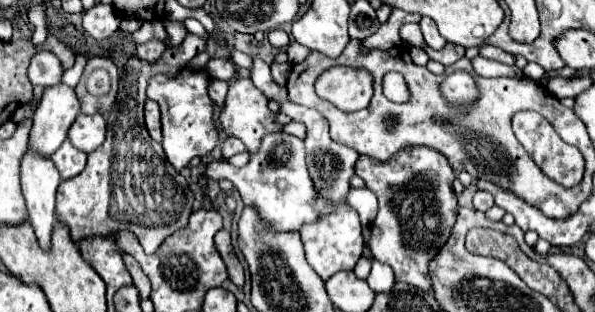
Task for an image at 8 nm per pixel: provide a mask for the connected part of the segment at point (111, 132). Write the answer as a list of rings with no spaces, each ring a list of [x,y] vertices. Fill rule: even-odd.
[[[189,34],[187,44],[179,52],[165,52],[163,58],[155,64],[143,62],[137,56],[127,58],[121,72],[117,102],[107,118],[107,140],[99,150],[87,156],[87,166],[81,174],[71,180],[63,180],[57,190],[57,218],[69,228],[73,242],[93,234],[109,234],[119,230],[129,230],[137,236],[139,244],[147,254],[153,254],[157,246],[175,230],[187,224],[193,206],[193,194],[187,186],[187,180],[177,172],[165,158],[161,144],[153,142],[145,130],[143,122],[143,104],[147,100],[145,88],[149,78],[155,74],[173,76],[181,66],[185,66],[195,54],[203,52],[207,42],[199,36]],[[115,168],[115,182],[113,182]],[[133,182],[133,192],[125,192],[125,184]],[[113,186],[121,186],[121,202],[113,200]]]

